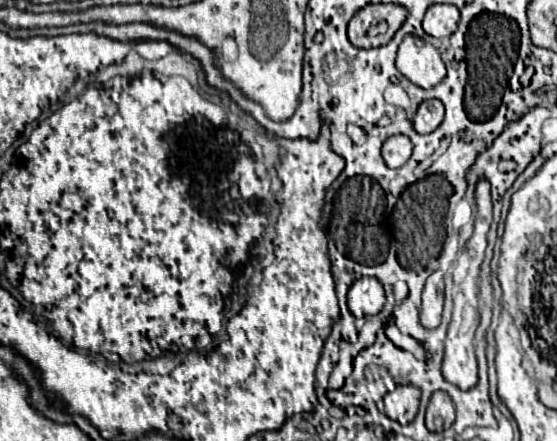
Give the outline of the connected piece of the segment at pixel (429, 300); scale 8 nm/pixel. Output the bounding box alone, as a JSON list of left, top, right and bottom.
[420,271,444,329]

